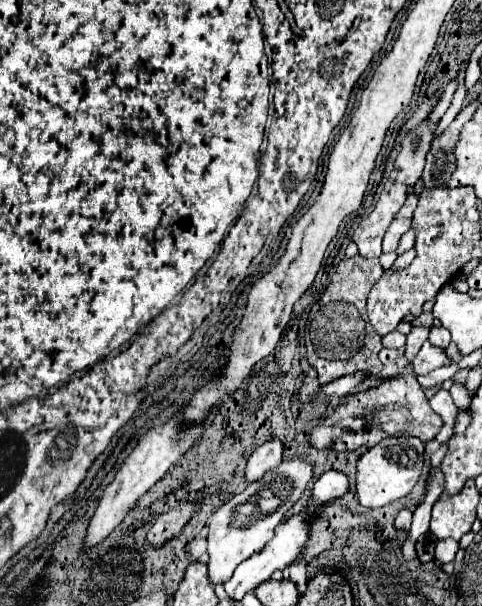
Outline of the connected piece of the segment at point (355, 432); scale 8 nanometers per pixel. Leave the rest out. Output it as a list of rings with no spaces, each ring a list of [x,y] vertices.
[[[398,358],[396,364],[400,366],[398,376],[386,378],[376,388],[370,388],[366,392],[348,396],[348,400],[332,416],[324,416],[322,422],[310,432],[310,444],[316,448],[332,448],[340,452],[356,450],[364,454],[368,448],[376,446],[376,442],[390,436],[412,434],[422,442],[436,438],[436,434],[444,426],[442,418],[430,408],[422,386],[412,374],[410,362],[406,358]]]

